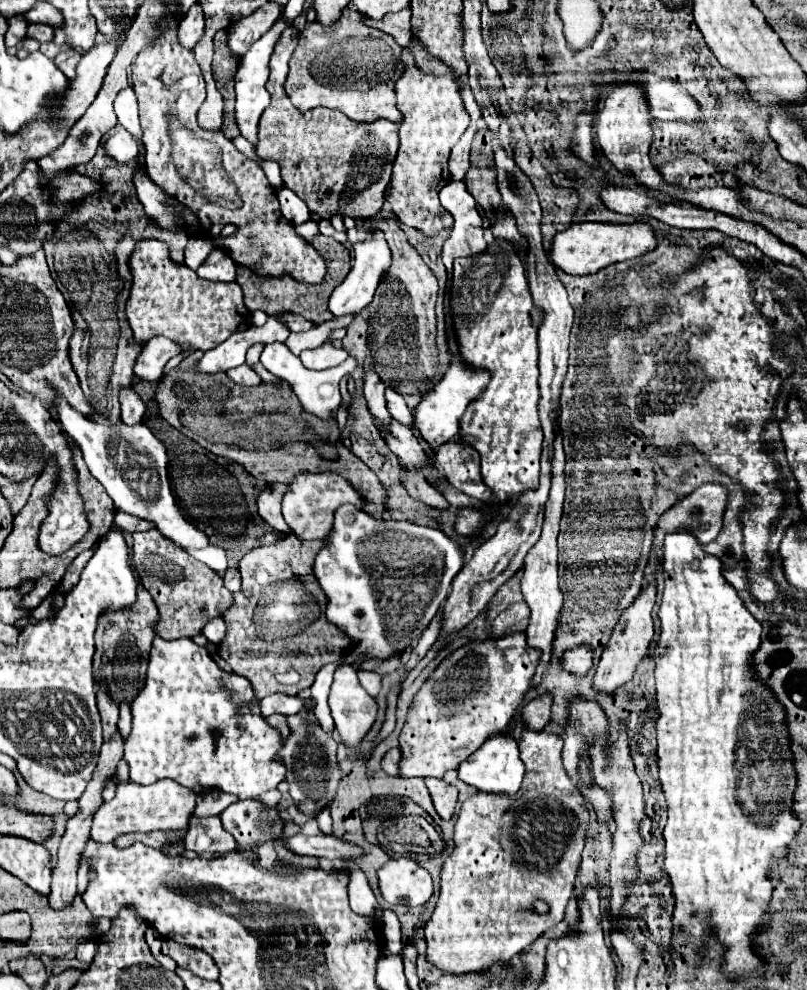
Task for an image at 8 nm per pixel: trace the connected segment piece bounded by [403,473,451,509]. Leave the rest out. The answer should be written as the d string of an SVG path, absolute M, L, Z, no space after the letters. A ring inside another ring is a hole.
M405 473L403 483L405 483L405 489L411 495L411 499L431 505L435 509L451 509L451 503L445 497L441 497L441 493L437 489L433 489L425 477L421 477L417 473Z

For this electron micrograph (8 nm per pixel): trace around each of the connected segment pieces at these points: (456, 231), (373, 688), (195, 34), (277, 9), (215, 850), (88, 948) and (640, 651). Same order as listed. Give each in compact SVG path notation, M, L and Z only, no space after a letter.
M465 181L447 183L441 193L441 205L455 217L449 239L443 243L441 259L447 269L453 269L457 257L483 253L487 243L483 239L483 217L477 209L473 195L467 191Z
M359 669L357 671L357 677L359 677L359 683L371 693L371 697L377 697L377 693L381 691L381 675L379 673L373 673L373 671Z
M195 3L179 23L177 41L185 49L193 49L199 43L199 39L203 37L203 33L205 33L205 15L201 11L201 5Z
M267 1L253 15L239 19L237 25L229 27L229 49L237 57L245 55L249 45L257 41L265 31L269 31L269 27L273 27L279 17L281 17L281 5L275 1Z
M193 817L189 819L185 849L195 851L201 859L215 859L237 851L237 843L233 835L223 829L219 817Z
M83 941L83 943L77 945L77 959L85 961L85 963L91 963L93 957L95 957L95 951L97 951L95 941Z
M655 583L647 585L639 597L633 601L633 605L621 615L621 619L617 621L615 629L613 629L613 635L599 659L599 665L597 665L597 671L595 671L595 677L593 677L593 689L595 691L605 691L605 693L613 693L617 691L621 685L629 683L635 675L635 669L637 665L645 659L647 651L649 651L649 645L655 637L655 625L653 625L653 617L651 617L651 611L655 607Z

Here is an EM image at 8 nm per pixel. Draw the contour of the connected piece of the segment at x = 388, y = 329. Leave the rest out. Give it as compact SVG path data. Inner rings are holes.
M373 221L365 223L365 229L379 227L385 233L389 249L393 253L393 261L381 285L375 291L373 301L369 303L369 353L373 357L375 371L391 371L385 377L387 387L395 389L401 395L423 395L421 389L433 387L429 377L435 375L439 351L437 351L437 279L431 269L423 263L419 253L409 245L399 225L389 221ZM417 373L425 373L427 377L417 379Z

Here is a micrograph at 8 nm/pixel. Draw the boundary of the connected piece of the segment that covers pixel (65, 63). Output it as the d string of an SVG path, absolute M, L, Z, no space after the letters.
M65 49L61 51L57 57L55 57L55 65L69 77L73 79L75 77L75 69L77 69L77 63L81 61L81 53L79 51L73 51L73 49Z

